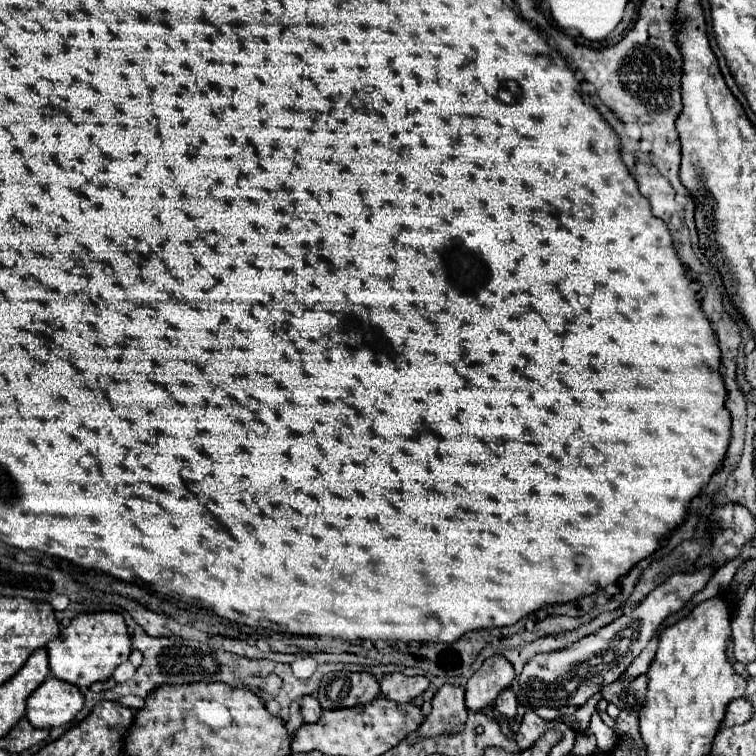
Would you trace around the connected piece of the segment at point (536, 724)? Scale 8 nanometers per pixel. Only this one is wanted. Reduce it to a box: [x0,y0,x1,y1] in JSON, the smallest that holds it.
[516,711,550,749]

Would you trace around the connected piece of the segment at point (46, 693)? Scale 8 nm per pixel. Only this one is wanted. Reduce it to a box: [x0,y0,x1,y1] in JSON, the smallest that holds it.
[26,677,84,729]

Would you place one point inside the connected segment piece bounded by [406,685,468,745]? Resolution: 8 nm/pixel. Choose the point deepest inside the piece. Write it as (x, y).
(449, 713)

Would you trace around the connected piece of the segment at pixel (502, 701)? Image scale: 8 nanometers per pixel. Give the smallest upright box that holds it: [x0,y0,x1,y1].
[496,687,518,717]

